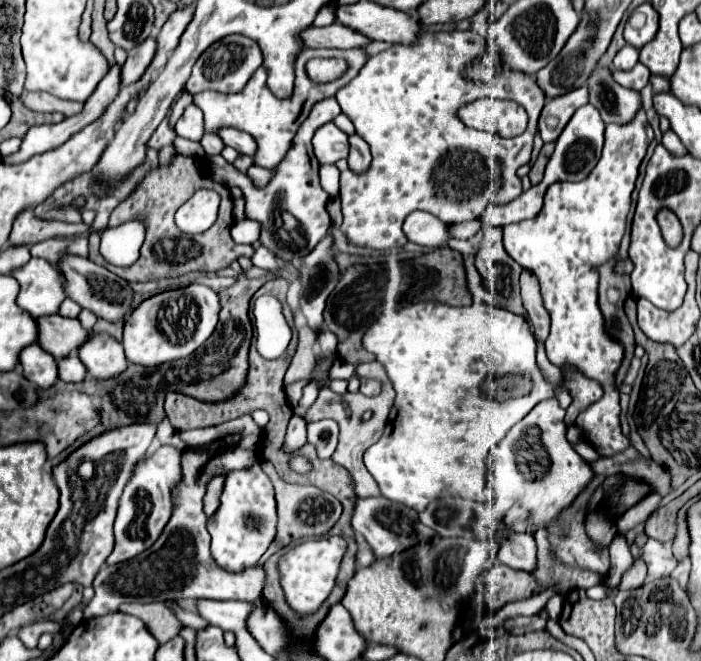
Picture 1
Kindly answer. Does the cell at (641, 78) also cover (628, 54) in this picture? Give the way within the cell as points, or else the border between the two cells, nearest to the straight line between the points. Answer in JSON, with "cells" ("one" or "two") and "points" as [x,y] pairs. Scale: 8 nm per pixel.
{"cells":"two","points":[[613,67],[618,70],[628,71],[629,69],[635,67],[635,65],[639,62]]}

